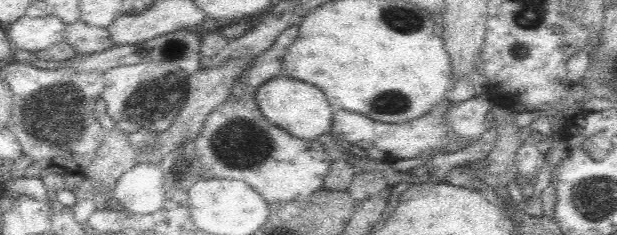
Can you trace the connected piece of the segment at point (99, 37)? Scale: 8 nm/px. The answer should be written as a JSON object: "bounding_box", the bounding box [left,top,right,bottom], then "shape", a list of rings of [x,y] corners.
{"bounding_box":[65,19,113,54],"shape":[[[81,19],[65,26],[65,38],[78,54],[95,54],[113,46],[108,28],[93,26]]]}

